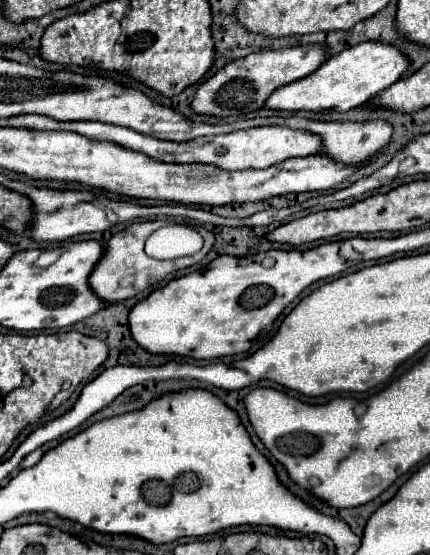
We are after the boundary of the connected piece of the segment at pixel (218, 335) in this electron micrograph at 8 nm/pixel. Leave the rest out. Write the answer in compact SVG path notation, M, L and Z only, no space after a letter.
M325 242L311 250L271 250L271 258L275 258L273 268L265 268L261 260L267 254L259 254L255 258L237 258L237 256L219 256L203 270L173 278L163 288L153 290L147 298L137 302L129 312L129 332L133 340L147 350L149 354L171 354L185 356L195 360L213 360L233 354L243 354L251 348L253 340L263 328L269 328L275 318L313 282L331 278L345 270L345 258L339 254L341 242Z

